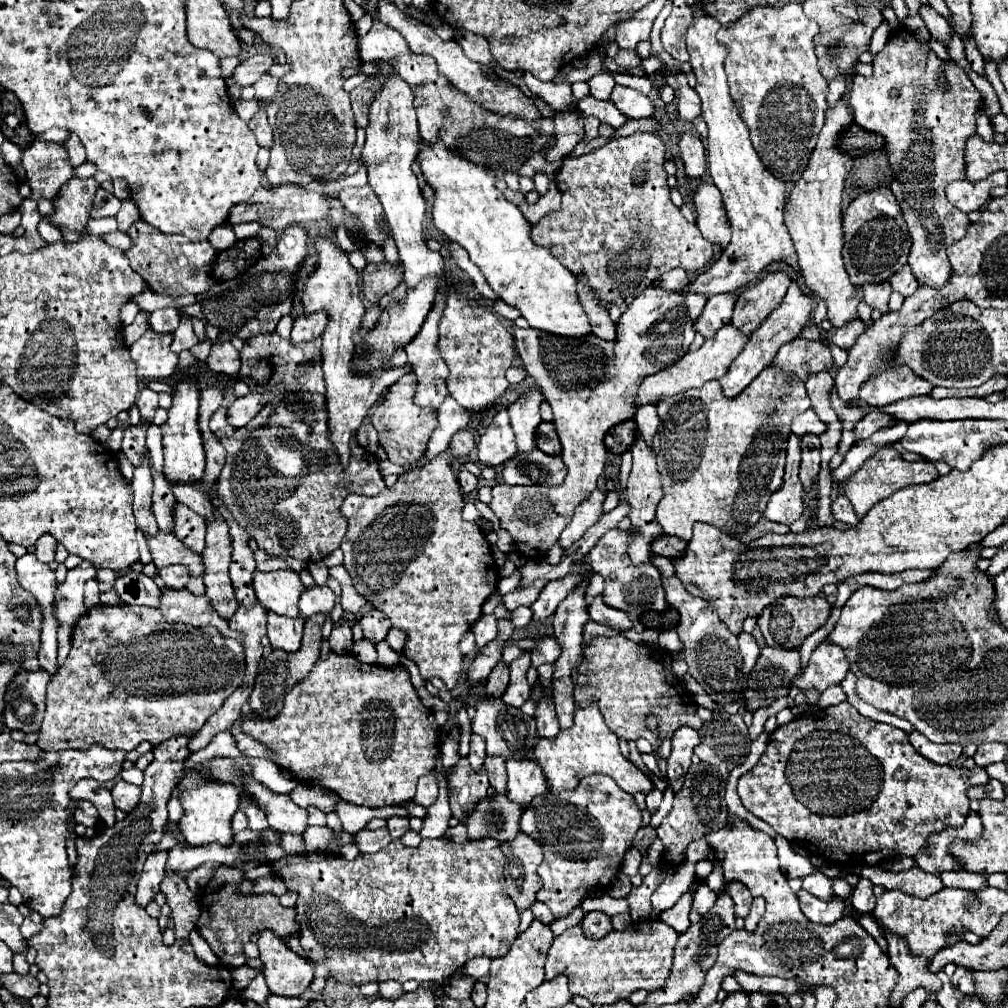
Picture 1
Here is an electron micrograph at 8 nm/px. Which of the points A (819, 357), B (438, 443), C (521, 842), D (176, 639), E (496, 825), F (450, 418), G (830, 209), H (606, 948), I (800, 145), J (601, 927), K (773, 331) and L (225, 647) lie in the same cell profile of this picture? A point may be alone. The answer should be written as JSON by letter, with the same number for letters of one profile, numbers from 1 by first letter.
{"A":1,"B":2,"C":3,"D":4,"E":5,"F":2,"G":6,"H":7,"I":8,"J":9,"K":10,"L":4}

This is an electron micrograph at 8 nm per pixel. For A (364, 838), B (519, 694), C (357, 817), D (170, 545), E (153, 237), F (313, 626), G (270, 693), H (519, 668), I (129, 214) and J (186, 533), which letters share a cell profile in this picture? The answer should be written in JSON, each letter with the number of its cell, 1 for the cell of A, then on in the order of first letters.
{"A":1,"B":2,"C":3,"D":4,"E":5,"F":6,"G":6,"H":2,"I":7,"J":8}

